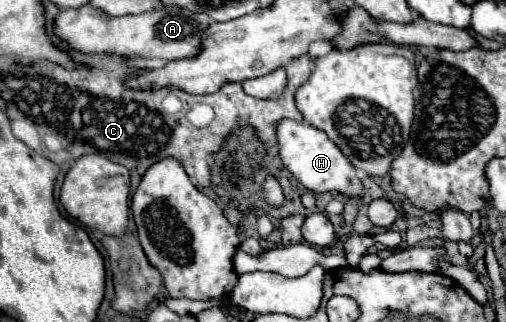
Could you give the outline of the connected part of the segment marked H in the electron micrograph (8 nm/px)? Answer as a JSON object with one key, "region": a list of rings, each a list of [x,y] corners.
{"region":[[[283,119],[277,123],[277,141],[279,141],[279,155],[283,165],[293,173],[293,177],[309,191],[323,193],[323,191],[337,191],[341,195],[359,197],[363,195],[365,187],[361,179],[355,173],[353,163],[343,155],[343,151],[333,143],[325,131],[307,125],[297,123],[291,119]]]}

